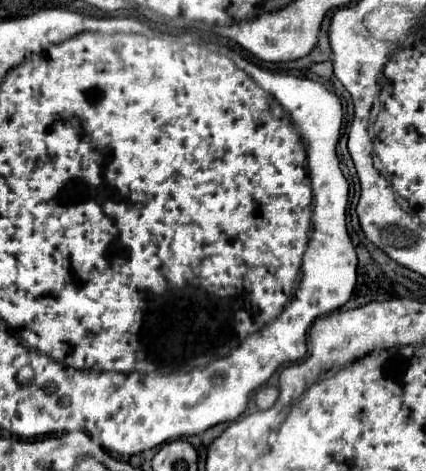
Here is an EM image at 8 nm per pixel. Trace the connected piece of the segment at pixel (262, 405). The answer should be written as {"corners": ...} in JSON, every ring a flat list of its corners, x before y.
{"corners":[[263,387,255,393,255,403,259,409,271,409,277,403,279,389,277,387]]}

